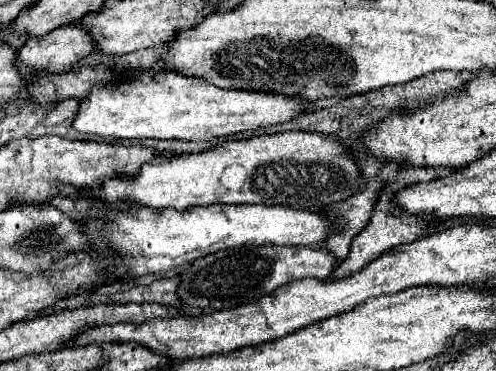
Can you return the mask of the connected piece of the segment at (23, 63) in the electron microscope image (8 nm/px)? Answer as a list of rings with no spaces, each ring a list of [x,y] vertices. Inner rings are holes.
[[[64,26],[64,28],[56,28],[54,32],[42,36],[42,38],[34,38],[30,36],[28,42],[18,50],[18,62],[16,66],[22,70],[24,76],[38,76],[38,72],[48,72],[48,74],[60,74],[60,72],[68,72],[74,68],[74,64],[78,64],[84,56],[88,56],[92,52],[92,40],[90,34],[78,26]]]

